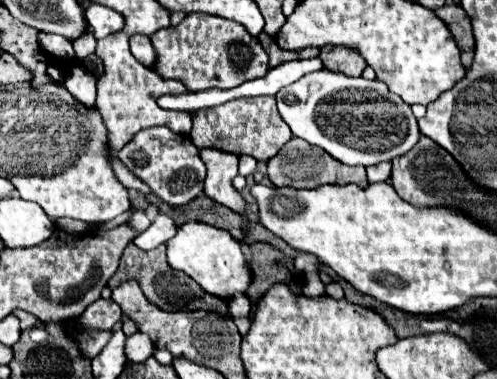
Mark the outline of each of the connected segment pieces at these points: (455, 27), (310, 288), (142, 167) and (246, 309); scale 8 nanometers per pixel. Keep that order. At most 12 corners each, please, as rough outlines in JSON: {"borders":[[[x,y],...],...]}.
{"borders":[[[443,5],[435,15],[445,21],[463,67],[473,61],[473,33],[467,13]],[[317,271],[307,275],[303,293],[319,297],[325,285]],[[139,131],[121,163],[169,205],[203,195],[187,135]],[[237,292],[229,301],[229,313],[248,317],[251,302],[247,293]]]}

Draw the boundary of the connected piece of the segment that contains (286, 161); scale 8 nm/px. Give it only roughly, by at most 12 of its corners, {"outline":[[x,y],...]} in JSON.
{"outline":[[293,137],[267,161],[275,187],[365,187],[365,167]]}

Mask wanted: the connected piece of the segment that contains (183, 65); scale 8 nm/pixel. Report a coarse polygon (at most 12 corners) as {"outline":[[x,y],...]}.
{"outline":[[207,13],[153,33],[155,73],[189,91],[269,69],[243,25]]}

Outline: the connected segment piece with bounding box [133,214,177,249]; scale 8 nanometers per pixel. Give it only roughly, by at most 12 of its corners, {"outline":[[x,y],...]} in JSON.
{"outline":[[159,214],[133,242],[154,249],[176,233],[173,219]]}

